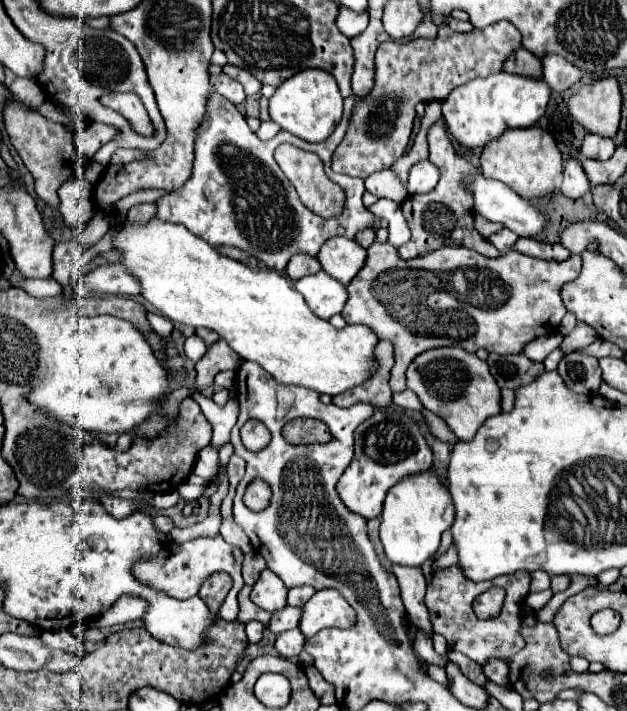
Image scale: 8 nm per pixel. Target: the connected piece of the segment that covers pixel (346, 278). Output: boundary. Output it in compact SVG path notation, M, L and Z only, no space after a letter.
M346 237L328 239L318 253L322 269L342 285L348 285L352 281L352 277L362 269L364 259L366 249Z

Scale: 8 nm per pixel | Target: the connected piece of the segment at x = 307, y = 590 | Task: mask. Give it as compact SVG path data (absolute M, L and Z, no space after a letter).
M292 587L288 591L288 605L292 607L304 607L304 603L316 593L314 587Z

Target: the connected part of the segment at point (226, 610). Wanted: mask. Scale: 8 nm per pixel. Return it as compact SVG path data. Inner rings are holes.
M220 535L214 537L214 539L194 539L194 541L188 541L188 543L174 543L174 541L168 541L162 549L162 553L154 559L154 561L140 561L136 567L134 567L134 575L142 581L142 583L148 583L148 585L154 585L156 589L162 589L164 593L170 593L170 597L176 597L176 599L190 599L194 597L202 583L216 571L226 571L232 575L234 579L234 585L226 597L226 601L222 603L222 607L219 609L219 617L227 620L236 620L238 615L238 601L236 601L236 595L238 591L244 587L244 579L242 579L242 571L240 571L240 565L242 565L242 559L244 559L244 553L236 547L236 545L230 545L226 543Z

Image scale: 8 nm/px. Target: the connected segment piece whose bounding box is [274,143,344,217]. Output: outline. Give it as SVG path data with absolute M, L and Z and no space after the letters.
M282 143L280 147L276 147L274 157L276 157L278 165L282 167L284 175L296 187L302 203L308 205L310 211L314 211L320 217L338 217L342 213L342 207L344 207L344 191L326 177L324 169L322 169L322 161L320 161L318 155L308 153L308 151L302 151L302 149L294 147L294 145Z

